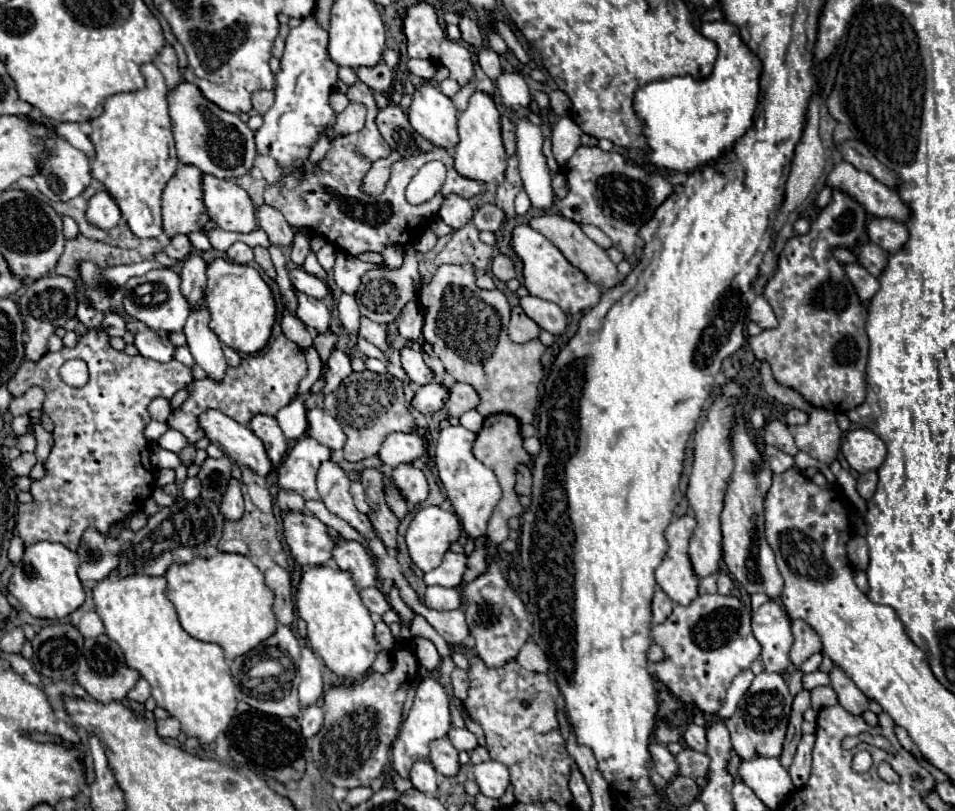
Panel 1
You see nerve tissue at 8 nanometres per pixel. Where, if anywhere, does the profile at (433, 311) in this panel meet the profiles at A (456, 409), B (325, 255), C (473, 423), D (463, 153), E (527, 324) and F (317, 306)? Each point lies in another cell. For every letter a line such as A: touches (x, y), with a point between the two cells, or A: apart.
A: touches (474, 389)
B: apart
C: touches (479, 413)
D: apart
E: touches (509, 335)
F: apart

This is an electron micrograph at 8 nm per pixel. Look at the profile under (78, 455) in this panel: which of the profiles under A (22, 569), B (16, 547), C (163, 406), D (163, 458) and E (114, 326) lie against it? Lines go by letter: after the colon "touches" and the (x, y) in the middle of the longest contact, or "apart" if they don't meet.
A: touches (53, 541)
B: touches (22, 539)
C: touches (152, 400)
D: touches (149, 458)
E: touches (106, 331)

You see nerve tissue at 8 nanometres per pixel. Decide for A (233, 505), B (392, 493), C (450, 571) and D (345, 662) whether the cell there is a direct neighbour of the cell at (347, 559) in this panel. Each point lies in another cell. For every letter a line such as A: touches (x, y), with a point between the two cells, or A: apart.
A: apart
B: apart
C: apart
D: touches (349, 574)

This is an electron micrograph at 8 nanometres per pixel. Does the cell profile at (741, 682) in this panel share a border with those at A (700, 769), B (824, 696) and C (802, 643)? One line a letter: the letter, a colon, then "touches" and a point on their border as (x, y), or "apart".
A: apart
B: apart
C: apart

